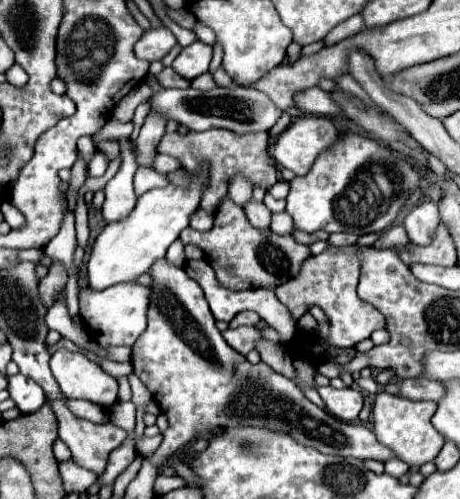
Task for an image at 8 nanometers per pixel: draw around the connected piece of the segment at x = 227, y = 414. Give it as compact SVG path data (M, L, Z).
M166 260L156 262L150 270L154 284L152 284L152 302L148 310L148 326L140 334L140 338L132 346L132 366L134 374L144 382L144 386L152 392L154 400L158 402L160 410L168 418L168 428L164 432L164 440L158 446L158 450L150 456L150 460L156 466L166 464L166 460L182 446L190 444L200 432L212 432L216 428L226 426L268 426L270 430L280 430L292 434L300 444L312 446L324 454L336 454L336 456L352 456L360 460L378 460L386 462L394 458L394 452L380 444L376 440L376 434L366 428L362 422L340 422L326 410L312 404L300 388L288 380L286 376L274 372L264 362L250 364L242 354L232 350L220 330L216 328L216 320L212 318L212 312L208 310L208 302L204 302L204 292L200 286L178 266L168 264Z

